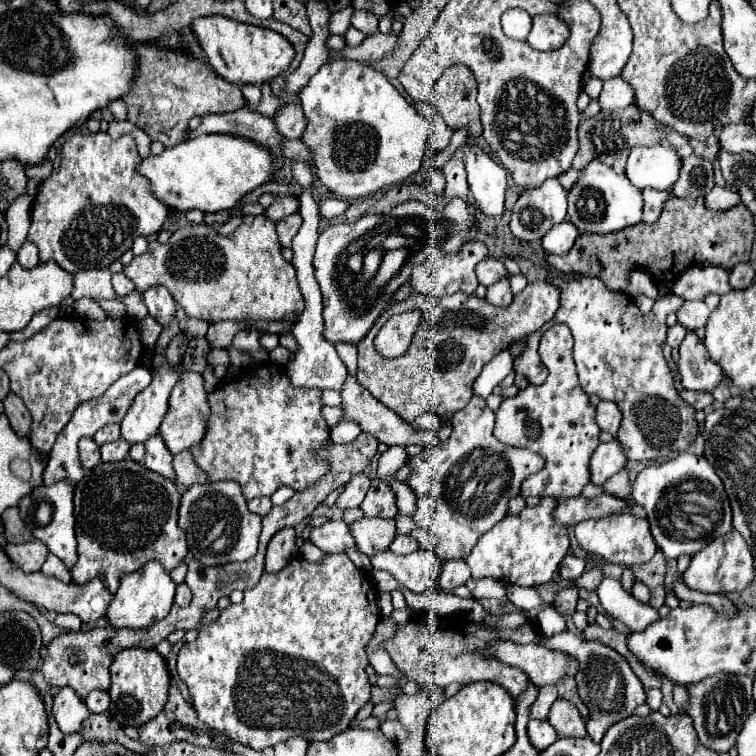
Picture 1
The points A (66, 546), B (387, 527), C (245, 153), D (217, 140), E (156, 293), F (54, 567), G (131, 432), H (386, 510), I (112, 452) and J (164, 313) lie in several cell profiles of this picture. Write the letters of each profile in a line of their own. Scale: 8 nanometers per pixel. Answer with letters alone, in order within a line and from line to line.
A
B
C D
E J
F
G
H
I

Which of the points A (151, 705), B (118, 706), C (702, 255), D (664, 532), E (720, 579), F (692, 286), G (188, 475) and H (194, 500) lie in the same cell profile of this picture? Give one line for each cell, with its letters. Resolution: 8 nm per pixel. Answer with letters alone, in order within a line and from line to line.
A B
C
D
E
F
G
H

